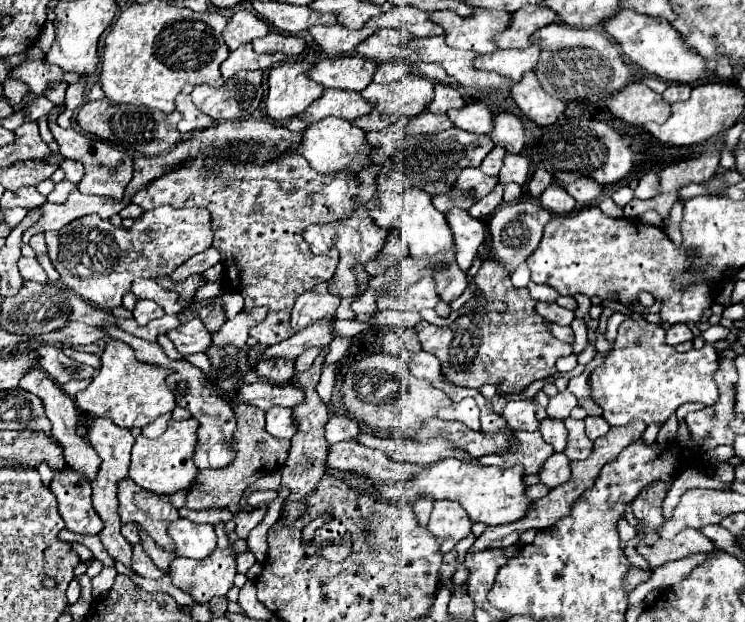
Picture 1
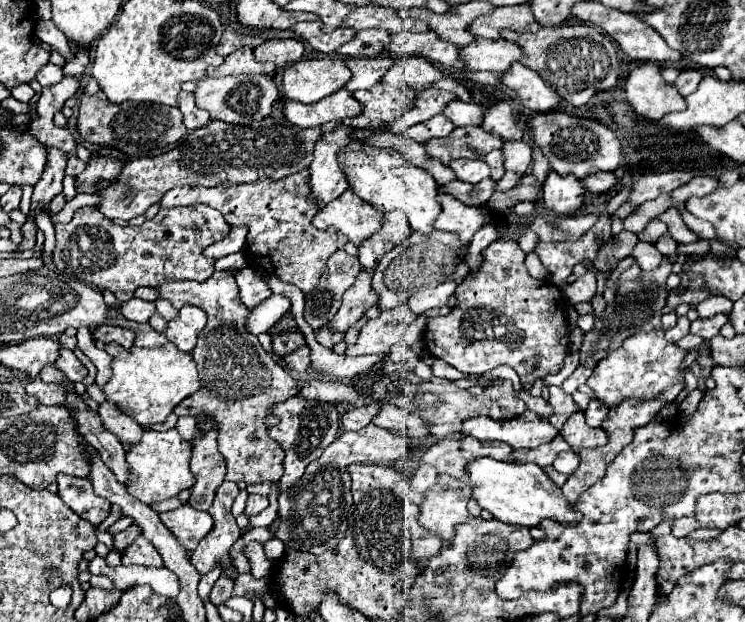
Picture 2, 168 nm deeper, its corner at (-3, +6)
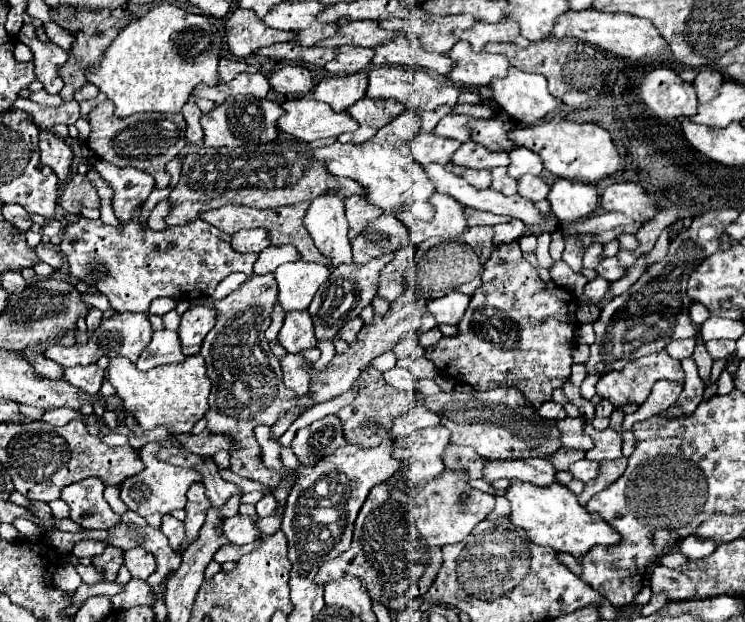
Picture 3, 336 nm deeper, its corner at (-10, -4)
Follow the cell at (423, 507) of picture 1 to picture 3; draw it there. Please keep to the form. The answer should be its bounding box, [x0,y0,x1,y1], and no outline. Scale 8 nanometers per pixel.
[400,425,450,485]

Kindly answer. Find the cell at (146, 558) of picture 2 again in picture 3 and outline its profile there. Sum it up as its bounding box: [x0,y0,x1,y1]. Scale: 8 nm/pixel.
[124,547,156,579]

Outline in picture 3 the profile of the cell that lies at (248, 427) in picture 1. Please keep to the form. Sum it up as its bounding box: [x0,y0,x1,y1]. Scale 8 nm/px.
[192,273,298,487]

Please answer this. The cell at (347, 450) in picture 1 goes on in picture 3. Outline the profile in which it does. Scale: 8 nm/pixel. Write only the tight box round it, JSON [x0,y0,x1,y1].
[482,459,556,485]

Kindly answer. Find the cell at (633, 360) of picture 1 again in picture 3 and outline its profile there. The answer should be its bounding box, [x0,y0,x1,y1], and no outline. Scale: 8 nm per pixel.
[596,351,684,407]

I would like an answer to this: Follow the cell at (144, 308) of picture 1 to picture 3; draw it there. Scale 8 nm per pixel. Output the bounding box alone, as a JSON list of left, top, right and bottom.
[44,313,152,369]

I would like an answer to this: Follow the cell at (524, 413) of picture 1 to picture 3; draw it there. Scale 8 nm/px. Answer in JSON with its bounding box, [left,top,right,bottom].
[536,401,566,419]

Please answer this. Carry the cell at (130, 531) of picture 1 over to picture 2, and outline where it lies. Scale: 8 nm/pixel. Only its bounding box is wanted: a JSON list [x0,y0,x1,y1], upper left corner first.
[113,525,139,551]

